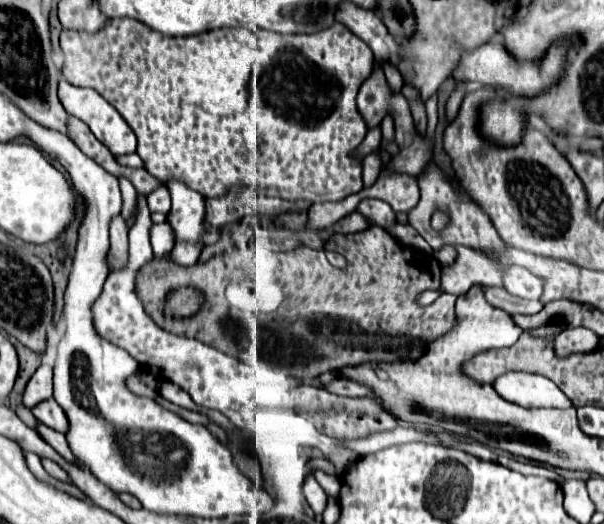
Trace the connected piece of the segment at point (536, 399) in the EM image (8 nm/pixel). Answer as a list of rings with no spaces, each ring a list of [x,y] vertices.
[[[507,372],[501,374],[493,388],[507,402],[523,408],[569,408],[571,400],[557,388],[555,382],[541,374]]]

